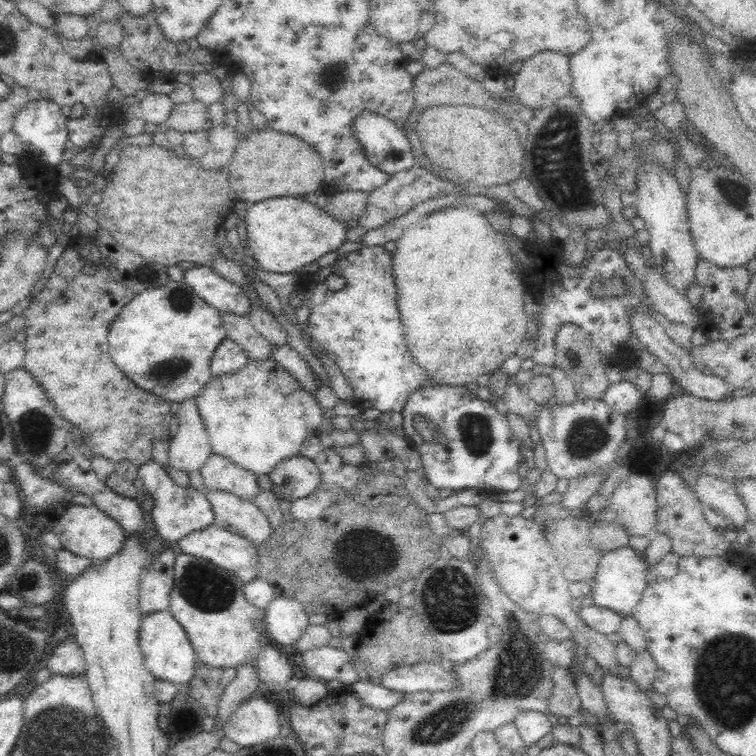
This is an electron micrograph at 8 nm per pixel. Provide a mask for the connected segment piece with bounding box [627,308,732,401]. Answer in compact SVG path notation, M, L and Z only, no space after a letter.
M631 308L627 310L627 316L630 319L632 333L638 336L638 340L645 346L644 348L648 349L652 354L655 354L666 365L667 372L680 382L680 386L686 392L692 396L710 401L722 401L723 399L728 400L731 398L730 393L732 390L728 386L728 383L716 374L706 375L701 373L700 367L693 360L693 357L687 349L674 343L666 334L664 328L651 315Z

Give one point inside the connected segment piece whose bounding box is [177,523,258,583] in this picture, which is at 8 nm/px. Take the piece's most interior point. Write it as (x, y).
(227, 550)

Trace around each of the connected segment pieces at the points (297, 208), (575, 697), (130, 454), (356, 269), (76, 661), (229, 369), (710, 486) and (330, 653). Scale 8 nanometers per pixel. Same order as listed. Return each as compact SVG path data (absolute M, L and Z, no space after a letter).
M278 196L251 203L241 216L246 222L247 246L260 268L268 272L292 273L315 262L324 254L336 251L346 239L346 222L332 218L324 208L303 197Z
M554 666L552 681L554 681L554 686L552 686L552 696L548 698L549 713L561 720L565 720L581 709L579 694L571 680L568 667Z
M64 247L45 287L21 313L25 318L26 332L21 367L40 383L56 412L74 427L78 426L87 449L114 463L130 460L140 467L153 461L152 451L156 443L170 438L174 415L170 412L172 402L136 388L110 360L107 339L110 325L134 295L121 282L115 281L105 267L90 270L88 262L74 247Z
M364 245L358 250L340 255L335 263L318 270L316 276L318 278L324 276L324 280L334 273L346 278L345 286L342 289L334 292L326 288L324 284L318 284L310 292L306 292L304 301L310 308L306 324L311 338L319 342L325 355L334 360L346 382L352 387L351 400L368 411L376 409L380 413L400 413L408 397L414 391L424 387L424 382L428 378L426 371L414 362L414 358L406 346L404 328L400 324L398 308L396 308L396 285L392 272L393 255L384 249L384 245Z
M69 638L60 642L50 653L46 666L51 674L66 676L81 675L87 669L83 650L77 639Z
M226 337L216 347L214 354L211 356L211 374L212 377L221 374L235 373L249 361L246 351L242 347Z
M698 476L694 492L703 506L716 510L737 527L743 528L749 521L748 509L733 484L718 477Z
M328 644L306 650L302 653L304 670L308 678L322 681L340 680L345 686L358 679L358 674L350 663L350 655L342 648L336 649Z

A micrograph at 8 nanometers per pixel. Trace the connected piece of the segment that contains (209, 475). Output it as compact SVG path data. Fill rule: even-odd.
M213 453L208 458L200 475L202 475L205 490L228 492L248 501L253 501L254 496L261 492L256 475L239 468L234 462L218 454Z

